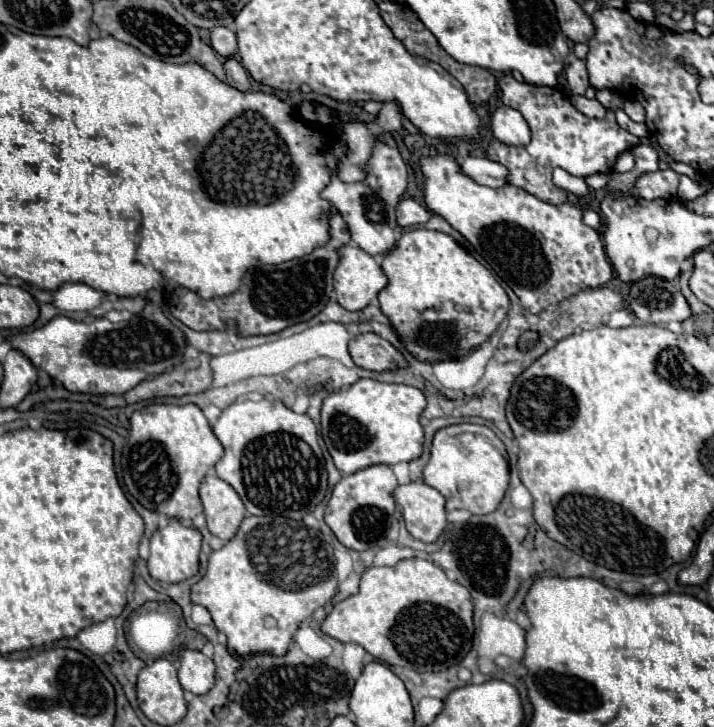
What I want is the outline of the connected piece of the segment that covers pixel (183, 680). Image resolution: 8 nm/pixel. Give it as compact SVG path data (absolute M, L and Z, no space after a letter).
M185 650L179 664L179 684L193 694L207 694L215 682L215 664L197 650Z

